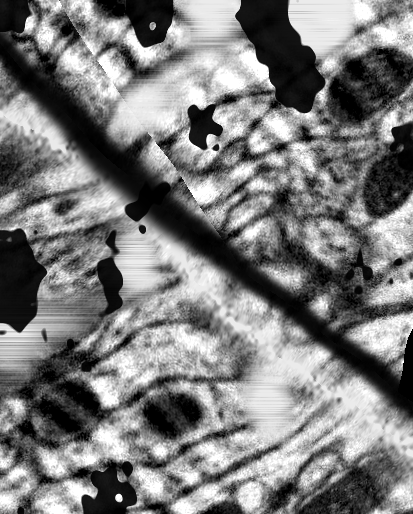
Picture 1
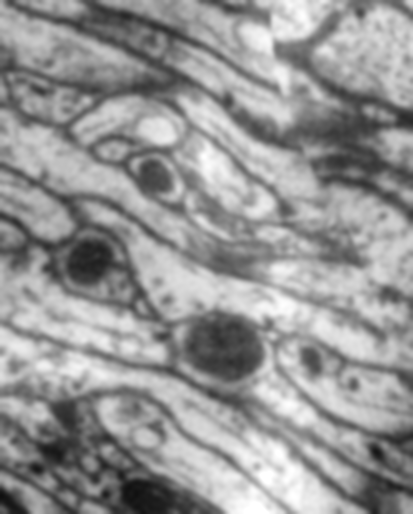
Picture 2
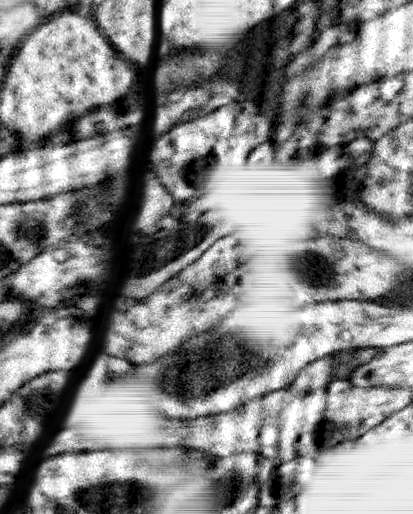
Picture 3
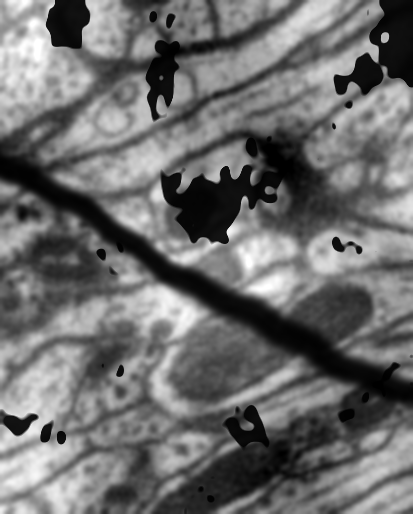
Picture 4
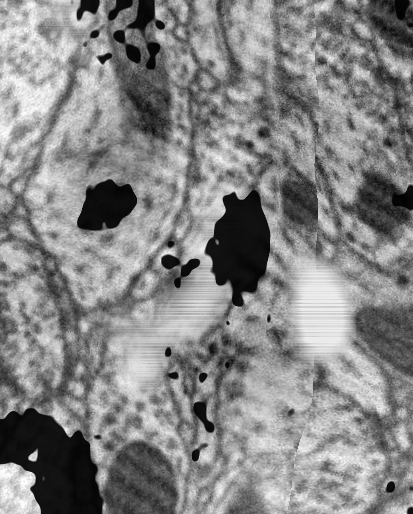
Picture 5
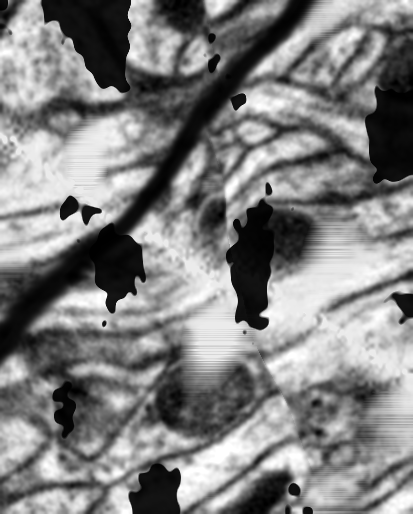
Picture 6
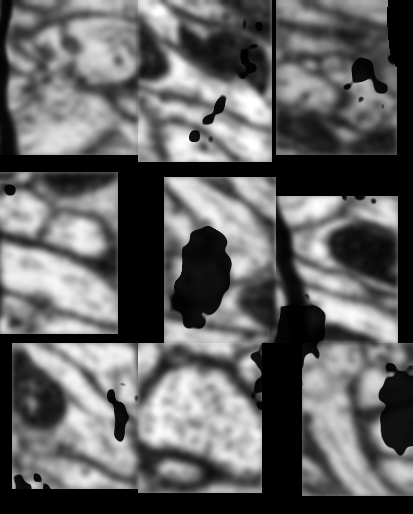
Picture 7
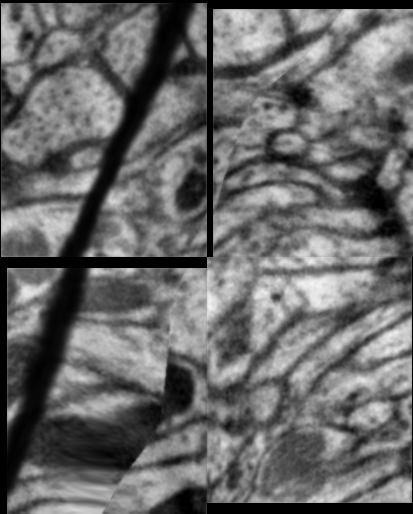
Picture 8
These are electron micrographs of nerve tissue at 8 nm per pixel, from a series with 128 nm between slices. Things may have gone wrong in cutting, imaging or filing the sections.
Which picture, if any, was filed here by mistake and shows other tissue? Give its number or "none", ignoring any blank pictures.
5

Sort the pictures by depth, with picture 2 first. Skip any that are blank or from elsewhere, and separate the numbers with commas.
2, 6, 4, 3, 8, 7, 1

